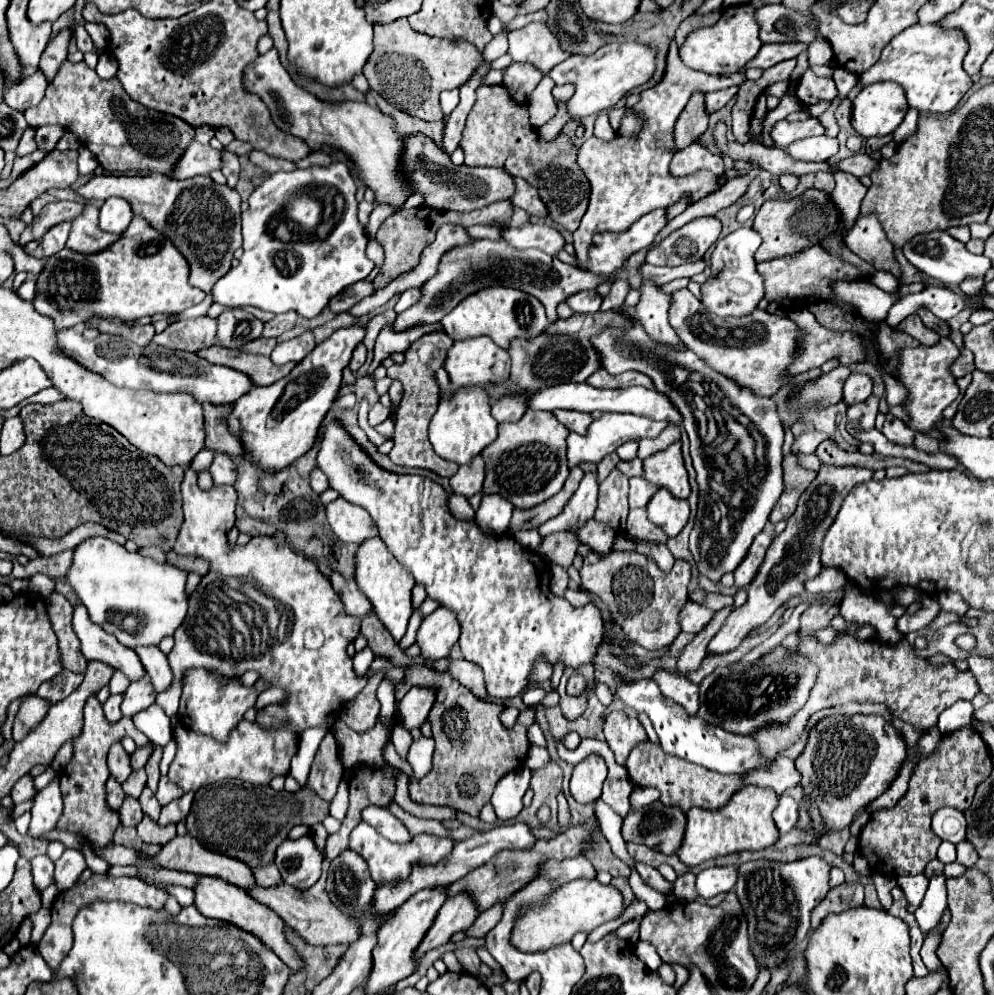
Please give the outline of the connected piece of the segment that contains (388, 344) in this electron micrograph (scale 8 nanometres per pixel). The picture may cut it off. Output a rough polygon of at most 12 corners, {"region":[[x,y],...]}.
{"region":[[393,322],[379,332],[375,360],[369,374],[391,352],[405,352],[409,344],[441,324],[417,324],[393,330]]}

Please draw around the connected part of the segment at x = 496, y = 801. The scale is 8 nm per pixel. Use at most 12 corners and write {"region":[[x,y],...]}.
{"region":[[523,766],[497,782],[491,804],[501,820],[523,808],[531,770]]}

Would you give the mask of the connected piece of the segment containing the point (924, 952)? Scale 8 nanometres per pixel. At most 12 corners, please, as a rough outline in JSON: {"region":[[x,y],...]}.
{"region":[[944,911],[940,925],[928,934],[920,955],[929,972],[941,968],[936,951],[950,922]]}

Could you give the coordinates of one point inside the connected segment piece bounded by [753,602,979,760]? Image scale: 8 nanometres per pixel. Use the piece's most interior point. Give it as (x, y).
(850, 670)

